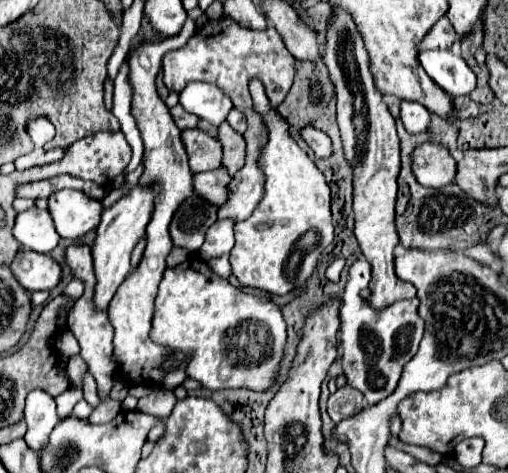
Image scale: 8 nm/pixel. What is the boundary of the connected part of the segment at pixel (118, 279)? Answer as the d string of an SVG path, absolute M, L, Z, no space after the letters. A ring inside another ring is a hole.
M137 185L125 197L121 197L117 203L113 203L109 209L103 211L101 225L97 229L97 239L95 239L95 245L91 249L95 277L97 277L97 287L95 287L97 309L107 309L117 287L129 277L131 251L139 243L139 239L145 237L145 227L151 219L155 205L157 205L157 199L159 199L159 191L155 187Z

